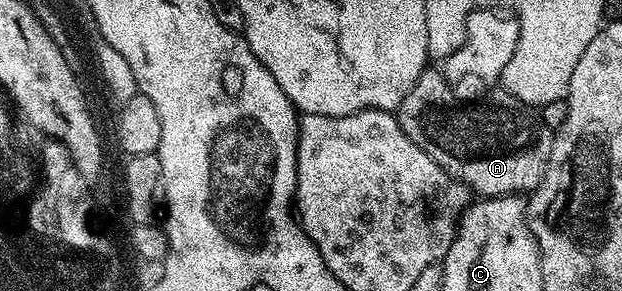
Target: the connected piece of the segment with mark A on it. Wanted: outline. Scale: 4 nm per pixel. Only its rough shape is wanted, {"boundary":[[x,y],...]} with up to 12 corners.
{"boundary":[[428,68],[405,136],[484,198],[527,196],[552,130],[530,109],[471,106]]}

